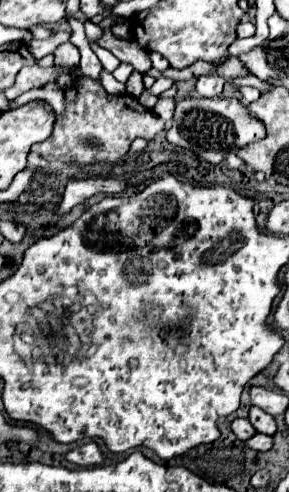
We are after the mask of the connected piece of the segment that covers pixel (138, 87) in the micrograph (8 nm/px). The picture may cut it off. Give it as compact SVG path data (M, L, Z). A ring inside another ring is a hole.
M134 70L126 82L126 91L135 97L138 97L144 90L143 75Z

